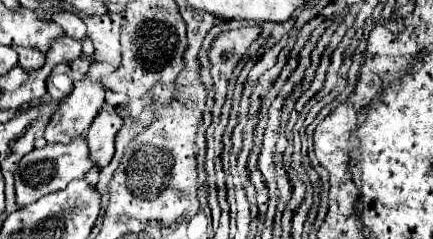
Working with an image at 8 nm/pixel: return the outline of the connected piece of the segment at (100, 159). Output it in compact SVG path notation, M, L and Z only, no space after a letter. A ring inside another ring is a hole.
M105 106L89 126L89 132L85 136L89 146L89 158L97 168L103 168L109 164L115 152L115 134L119 132L123 120L117 114L113 106Z

